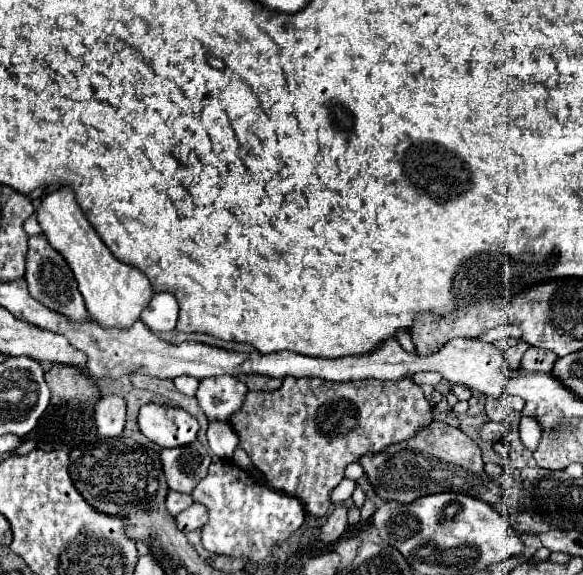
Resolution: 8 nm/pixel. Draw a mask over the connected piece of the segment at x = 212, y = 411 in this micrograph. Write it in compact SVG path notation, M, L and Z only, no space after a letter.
M235 376L203 378L197 388L197 400L209 422L223 422L243 406L247 386Z

